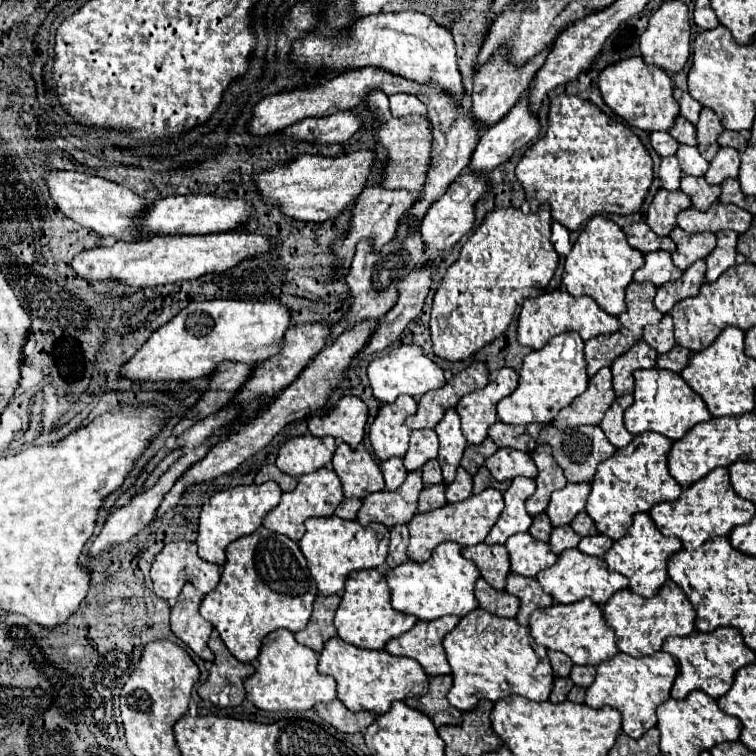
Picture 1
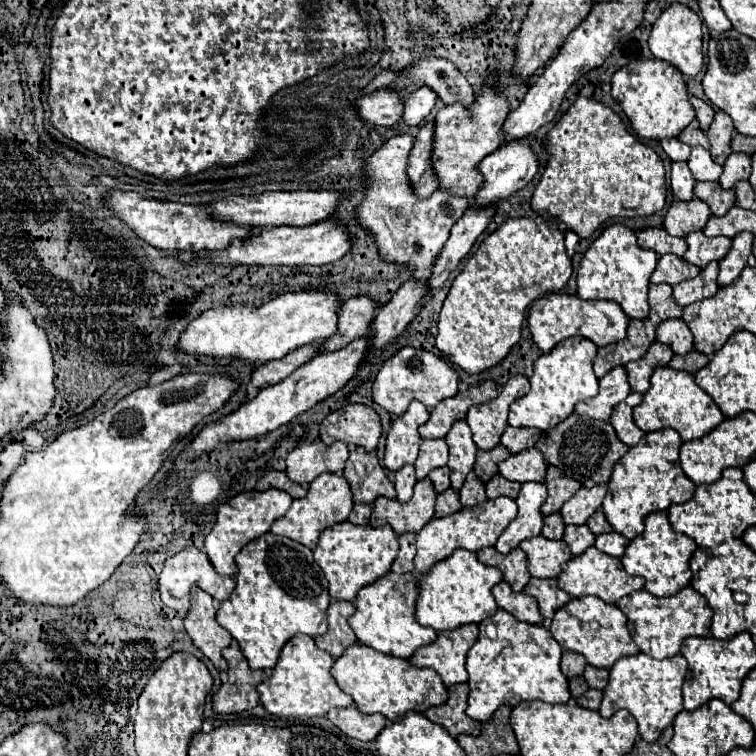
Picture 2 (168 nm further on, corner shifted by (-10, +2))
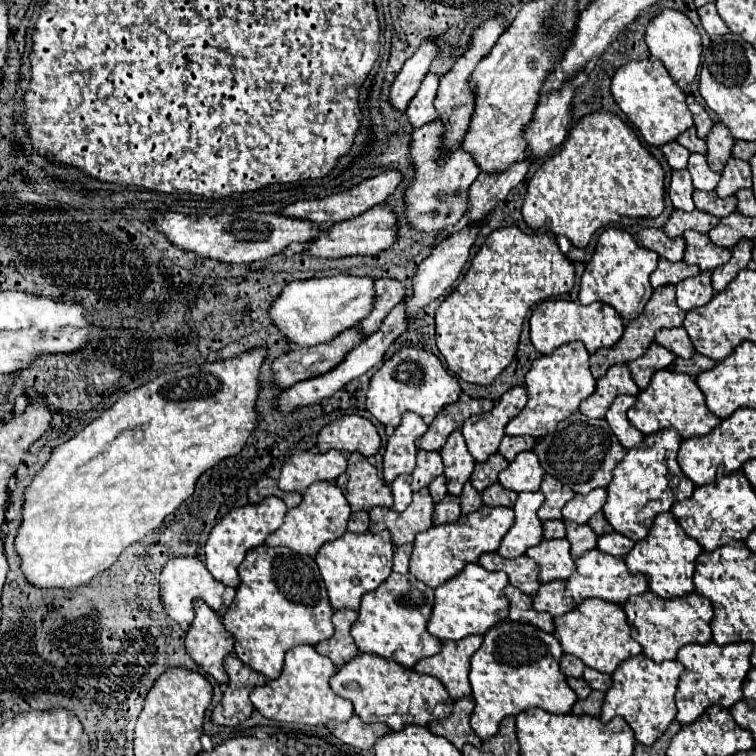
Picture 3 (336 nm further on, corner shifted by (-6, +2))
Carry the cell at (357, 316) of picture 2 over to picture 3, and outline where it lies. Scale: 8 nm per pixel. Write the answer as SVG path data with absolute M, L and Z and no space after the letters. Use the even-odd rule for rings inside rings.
M379 278L375 288L377 288L375 308L373 308L371 316L367 316L367 320L363 320L363 324L359 324L359 328L365 332L365 336L379 330L385 316L391 312L391 308L397 306L399 302L403 302L407 296L405 286L393 278Z

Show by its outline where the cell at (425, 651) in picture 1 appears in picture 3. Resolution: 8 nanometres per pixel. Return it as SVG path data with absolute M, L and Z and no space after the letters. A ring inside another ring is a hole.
M467 636L467 640L457 640L455 644L443 644L443 650L431 658L419 660L415 670L419 674L431 674L441 684L445 684L447 692L453 700L461 700L471 696L469 686L469 664L471 656L479 650L483 636Z

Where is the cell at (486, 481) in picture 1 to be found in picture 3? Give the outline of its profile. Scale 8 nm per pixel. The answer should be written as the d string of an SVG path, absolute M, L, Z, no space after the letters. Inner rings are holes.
M493 484L491 488L483 490L483 504L485 506L507 506L513 508L517 502L517 492L505 490L501 484Z

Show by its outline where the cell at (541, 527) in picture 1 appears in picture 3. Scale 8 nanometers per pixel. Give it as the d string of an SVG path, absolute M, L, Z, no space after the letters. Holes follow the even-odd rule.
M547 520L543 524L543 534L545 538L565 538L565 524L563 520Z

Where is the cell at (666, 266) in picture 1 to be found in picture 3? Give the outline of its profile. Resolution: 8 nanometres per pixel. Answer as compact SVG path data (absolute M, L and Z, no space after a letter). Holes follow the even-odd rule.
M659 260L657 270L651 274L651 286L661 288L665 284L679 284L681 280L689 276L697 276L701 270L699 266L689 266L685 262L669 262L669 260Z

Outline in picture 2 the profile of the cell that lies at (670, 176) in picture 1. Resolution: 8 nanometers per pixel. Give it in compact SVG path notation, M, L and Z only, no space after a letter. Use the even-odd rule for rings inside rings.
M673 162L671 190L673 190L675 198L691 200L693 198L693 184L695 184L695 178L693 178L687 162Z

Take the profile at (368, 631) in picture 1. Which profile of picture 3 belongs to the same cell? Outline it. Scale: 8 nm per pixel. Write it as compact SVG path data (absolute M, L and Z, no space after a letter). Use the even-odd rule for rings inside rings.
M391 572L377 590L363 596L359 618L351 628L351 636L361 652L393 660L403 668L413 668L421 658L441 652L441 640L435 640L435 636L427 632L431 612L433 588L419 582L413 574Z

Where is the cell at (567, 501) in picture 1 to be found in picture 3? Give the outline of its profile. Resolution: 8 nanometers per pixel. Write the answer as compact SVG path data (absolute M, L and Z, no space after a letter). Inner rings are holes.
M595 488L585 496L577 494L573 500L569 500L563 506L563 518L571 520L575 524L587 524L589 518L603 508L605 500L607 500L607 490L605 488Z

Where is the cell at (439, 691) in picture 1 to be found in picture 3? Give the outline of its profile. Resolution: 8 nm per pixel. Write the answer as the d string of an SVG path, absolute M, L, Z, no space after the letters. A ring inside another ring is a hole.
M471 696L469 698L463 698L463 700L457 700L453 704L453 714L447 720L439 720L435 724L429 724L431 734L437 734L437 736L447 738L459 750L465 744L479 746L481 744L481 738L475 736L473 728L469 726L469 718L471 718L473 708L475 708L475 702L473 702Z

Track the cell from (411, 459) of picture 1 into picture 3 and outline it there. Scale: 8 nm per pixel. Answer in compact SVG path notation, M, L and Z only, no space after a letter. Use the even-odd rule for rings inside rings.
M419 450L417 466L415 466L415 472L411 474L413 476L413 482L411 482L413 492L419 492L421 488L427 488L441 474L443 474L443 462L441 462L439 452L435 454L435 452Z

